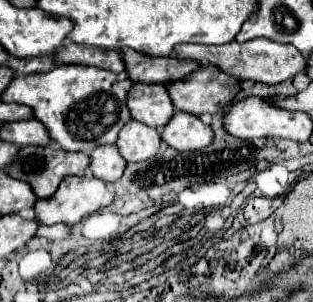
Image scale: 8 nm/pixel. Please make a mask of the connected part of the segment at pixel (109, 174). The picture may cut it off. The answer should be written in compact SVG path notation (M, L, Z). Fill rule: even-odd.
M102 145L90 153L88 167L96 179L102 179L104 183L114 183L122 177L126 161L118 155L118 149L114 145Z

